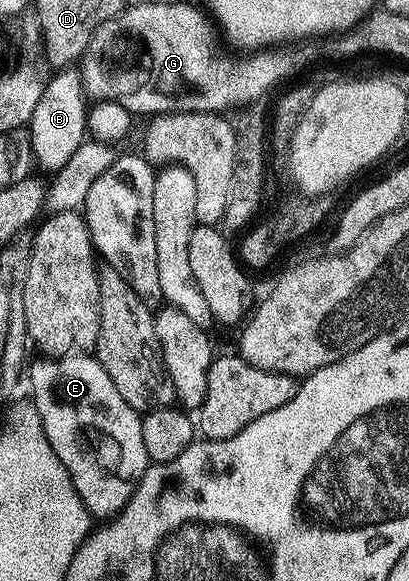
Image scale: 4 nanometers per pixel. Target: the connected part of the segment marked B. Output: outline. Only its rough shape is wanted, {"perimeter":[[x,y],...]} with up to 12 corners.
{"perimeter":[[83,77],[46,79],[29,123],[38,169],[60,170],[87,134]]}

